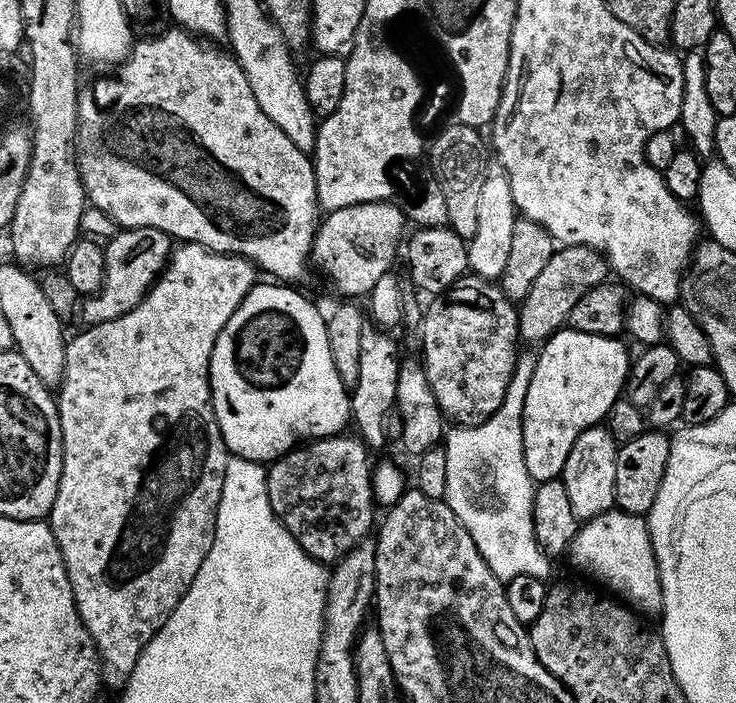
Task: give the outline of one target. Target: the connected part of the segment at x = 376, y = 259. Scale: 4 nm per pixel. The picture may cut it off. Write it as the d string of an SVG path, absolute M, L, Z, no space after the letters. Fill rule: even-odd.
M387 200L355 203L327 213L317 225L312 243L313 265L320 264L328 280L344 298L367 297L378 278L393 271L398 244L402 242L406 219L397 203Z

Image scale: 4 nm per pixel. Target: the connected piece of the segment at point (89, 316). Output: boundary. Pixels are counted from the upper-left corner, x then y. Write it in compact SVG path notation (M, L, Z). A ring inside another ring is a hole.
M126 228L117 231L116 235L103 245L104 281L96 293L83 301L82 312L84 308L85 320L83 323L91 326L110 322L134 310L134 306L142 302L144 295L164 271L173 247L172 237L157 228Z

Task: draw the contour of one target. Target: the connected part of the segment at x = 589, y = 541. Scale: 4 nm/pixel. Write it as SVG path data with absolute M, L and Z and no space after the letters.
M613 510L583 521L572 543L571 556L572 564L578 571L601 580L609 588L605 588L609 593L615 594L641 617L659 617L663 613L660 567L652 549L652 536L648 533L645 517Z

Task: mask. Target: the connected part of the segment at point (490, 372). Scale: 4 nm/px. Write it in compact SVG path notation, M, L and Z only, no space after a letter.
M475 274L459 276L445 292L441 292L435 298L429 300L432 301L429 302L428 309L424 312L424 321L420 324L421 354L419 353L419 355L422 357L426 378L430 382L430 390L434 390L434 398L438 402L440 411L444 413L445 417L447 417L453 425L473 426L484 423L488 416L494 414L502 404L502 400L506 396L507 387L510 385L511 375L514 374L514 366L518 353L518 346L516 346L516 344L518 345L518 341L520 340L517 305L503 292L499 283L483 280L480 276Z

